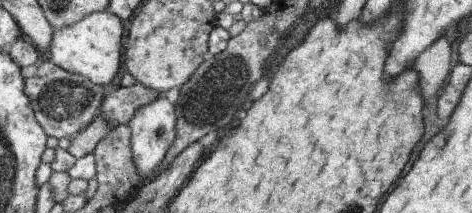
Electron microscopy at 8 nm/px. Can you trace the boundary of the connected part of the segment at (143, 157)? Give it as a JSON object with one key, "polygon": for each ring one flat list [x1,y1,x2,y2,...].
{"polygon":[[159,96,153,100,151,104,147,104,143,108,139,108,127,126,131,128,131,146,134,167,141,176,153,176,155,172,159,172,157,168,161,166,161,162,165,160,165,152,171,148,173,140,175,140,175,107,168,99]]}

